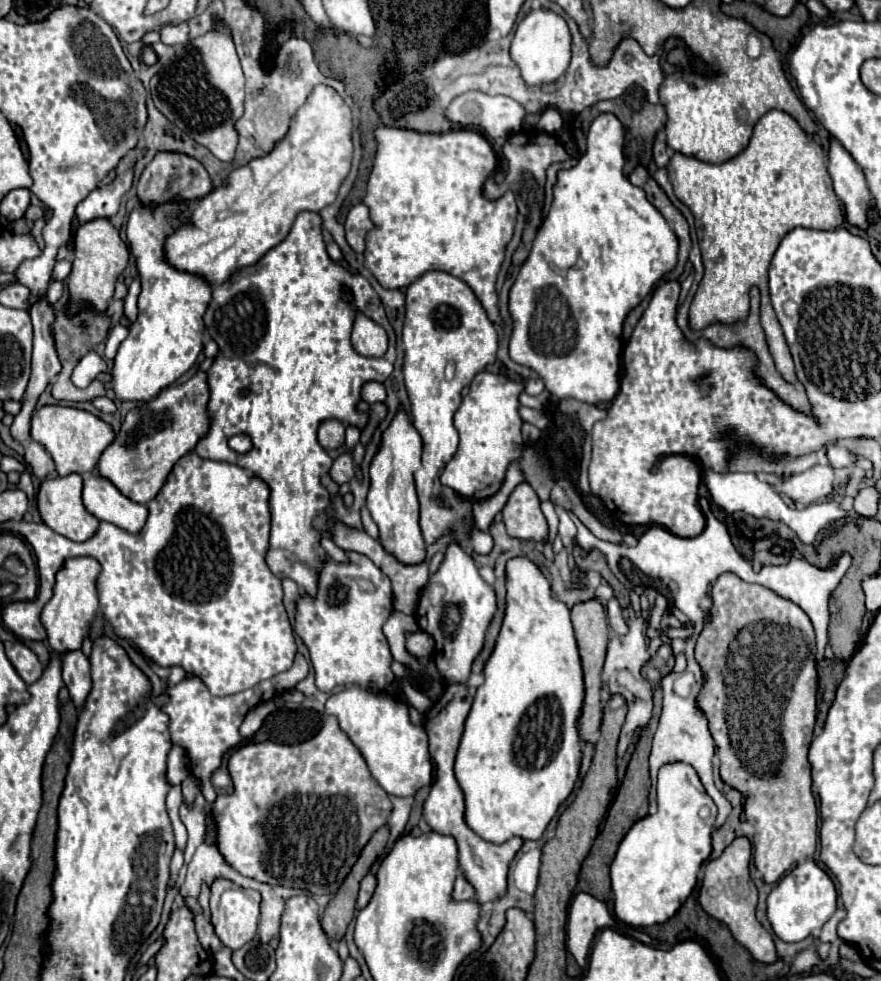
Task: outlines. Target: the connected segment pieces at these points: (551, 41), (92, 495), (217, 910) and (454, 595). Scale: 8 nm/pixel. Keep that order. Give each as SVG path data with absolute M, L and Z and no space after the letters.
M543 7L529 11L515 29L515 37L511 43L511 57L521 69L521 77L529 85L543 85L557 81L571 61L571 33L565 19Z
M91 473L83 479L83 503L91 515L129 533L139 533L139 529L143 529L149 515L145 505L127 499L115 485L99 475Z
M221 877L213 881L211 885L211 923L215 927L217 937L221 939L225 947L239 949L247 941L253 939L257 925L259 925L259 903L261 903L261 895L257 891L243 889L233 881L221 879Z
M449 543L437 573L431 575L427 587L421 591L415 613L421 631L435 639L433 661L447 683L467 683L471 663L483 647L485 631L493 619L495 609L495 591L479 575L471 555L465 553L457 543Z

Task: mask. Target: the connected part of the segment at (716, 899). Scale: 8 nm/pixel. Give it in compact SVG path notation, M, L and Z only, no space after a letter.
M735 837L733 843L723 851L721 857L709 861L705 865L705 875L703 875L703 887L699 891L699 903L701 907L715 919L723 921L733 937L749 949L755 961L759 963L775 963L777 949L773 943L771 933L761 927L761 923L755 917L755 907L757 907L757 887L753 885L749 877L749 859L751 859L751 843L747 837Z

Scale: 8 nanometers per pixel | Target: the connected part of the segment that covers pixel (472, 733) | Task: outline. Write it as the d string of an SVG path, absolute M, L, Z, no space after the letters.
M513 557L507 561L505 567L505 579L507 579L507 609L505 609L505 617L503 617L503 625L499 631L499 637L495 641L495 649L491 653L491 657L487 659L485 667L483 667L483 675L485 681L483 685L477 687L471 711L467 715L465 721L465 729L463 729L463 737L457 749L457 759L455 759L455 777L465 793L465 821L467 825L479 833L479 837L483 837L485 841L491 843L503 843L511 837L521 837L521 839L533 839L537 841L545 827L549 825L549 821L553 819L553 815L557 813L559 805L571 795L575 781L579 777L579 767L581 767L581 751L583 751L583 739L579 733L579 717L581 717L581 709L583 709L583 699L585 699L585 683L583 683L583 669L581 669L581 659L577 653L577 643L573 637L573 627L571 627L571 617L569 617L569 607L555 599L553 591L551 591L551 583L549 579L543 575L543 571L529 559L529 557Z

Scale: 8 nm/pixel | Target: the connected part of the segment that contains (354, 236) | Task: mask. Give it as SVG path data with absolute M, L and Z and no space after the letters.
M365 203L355 205L345 221L345 233L347 233L347 243L351 245L353 251L363 253L365 251L365 235L373 227L369 219L369 207Z

